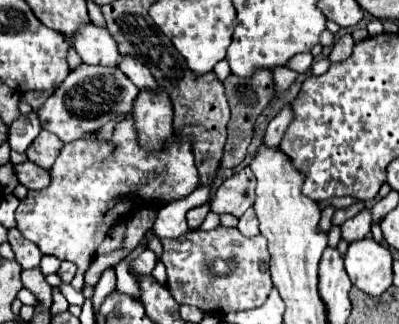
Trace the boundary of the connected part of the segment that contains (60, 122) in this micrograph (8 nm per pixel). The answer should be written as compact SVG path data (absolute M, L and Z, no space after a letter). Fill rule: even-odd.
M80 64L78 68L70 70L68 78L62 86L42 104L36 112L40 116L42 128L56 134L62 142L74 142L84 134L100 130L110 120L118 118L120 114L128 114L132 104L138 96L138 88L120 72L120 68L104 68L104 66L88 66Z

